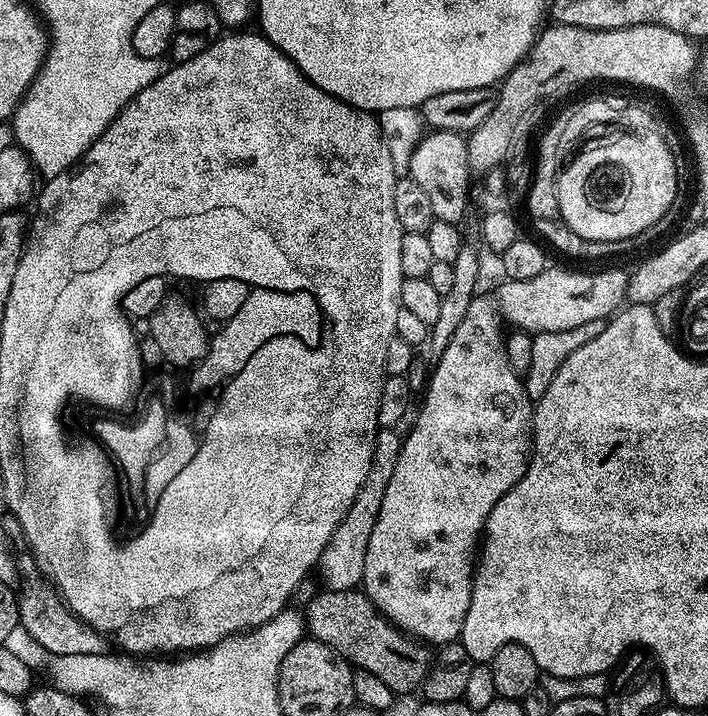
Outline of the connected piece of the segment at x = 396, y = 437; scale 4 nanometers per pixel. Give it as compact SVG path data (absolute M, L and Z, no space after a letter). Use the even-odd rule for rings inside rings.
M381 428L376 433L376 449L370 474L366 478L362 490L358 490L358 498L354 498L346 518L342 520L338 530L330 538L324 553L320 555L318 572L324 575L324 580L328 583L325 585L335 585L336 576L356 575L356 578L360 578L364 575L364 551L370 542L374 522L378 522L378 510L382 510L382 494L386 494L386 486L390 486L390 474L394 474L394 466L398 462L402 443L401 433L398 433L396 428Z

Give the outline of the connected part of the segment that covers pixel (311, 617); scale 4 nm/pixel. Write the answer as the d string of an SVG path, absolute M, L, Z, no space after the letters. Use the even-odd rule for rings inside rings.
M337 587L335 590L320 592L306 607L306 628L311 639L321 640L326 646L333 648L343 660L348 661L353 669L374 674L381 682L386 682L390 690L397 694L412 692L421 687L424 679L431 672L433 661L429 658L429 649L420 640L413 638L403 629L396 627L391 620L387 620L383 613L372 603L372 599L364 595L363 591L347 592L346 589Z

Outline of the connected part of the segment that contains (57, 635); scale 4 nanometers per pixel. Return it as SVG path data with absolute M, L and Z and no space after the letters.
M25 554L24 557L22 555L19 557L18 576L20 627L26 630L26 634L30 634L30 638L34 638L34 642L38 642L38 646L47 650L49 656L61 656L62 654L105 655L105 637L101 636L95 628L78 619L68 609L60 593L45 579L31 555Z

